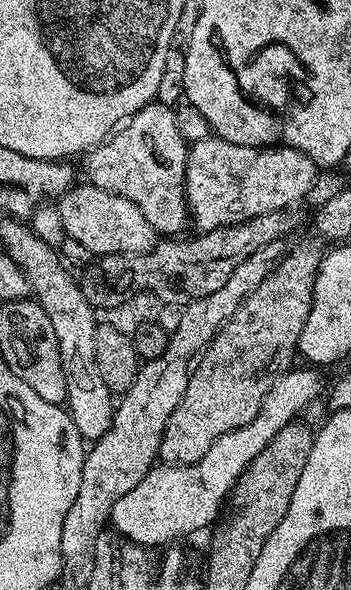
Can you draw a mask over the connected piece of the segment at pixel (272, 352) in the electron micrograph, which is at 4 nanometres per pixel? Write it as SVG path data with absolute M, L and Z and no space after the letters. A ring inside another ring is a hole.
M296 248L287 253L284 259L255 290L238 306L231 320L227 320L220 328L220 333L212 339L212 343L204 351L204 355L196 361L186 382L186 394L182 394L182 402L174 410L163 432L159 459L166 464L192 464L202 458L210 446L226 432L248 424L258 414L262 400L271 384L283 372L293 367L297 359L302 326L306 326L306 318L312 309L314 282L320 269L321 249Z

